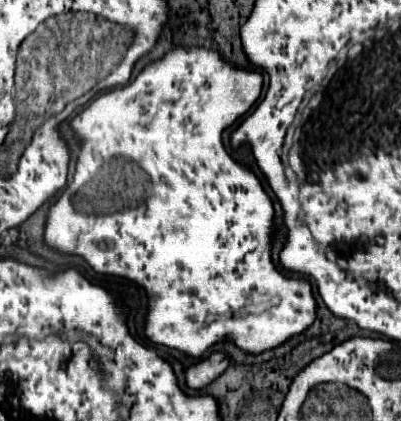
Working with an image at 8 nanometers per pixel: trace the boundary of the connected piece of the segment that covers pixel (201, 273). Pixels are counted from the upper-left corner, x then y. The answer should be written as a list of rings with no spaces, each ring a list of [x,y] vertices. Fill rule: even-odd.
[[[175,48],[171,52],[165,54],[163,60],[157,60],[157,62],[151,62],[131,84],[127,86],[119,86],[119,88],[113,88],[111,92],[107,94],[101,94],[99,98],[95,98],[83,112],[79,112],[71,126],[73,130],[83,138],[83,146],[81,146],[81,152],[79,152],[79,160],[77,160],[77,172],[75,172],[75,178],[71,182],[71,186],[59,196],[59,200],[49,208],[49,216],[47,216],[47,226],[45,226],[45,242],[51,246],[51,248],[57,248],[61,252],[69,252],[69,254],[79,254],[83,256],[95,272],[101,272],[101,274],[111,274],[111,276],[121,276],[121,278],[129,278],[137,284],[141,284],[147,294],[151,296],[149,300],[149,314],[147,314],[147,324],[145,324],[145,334],[149,340],[153,340],[155,344],[165,344],[169,348],[177,348],[189,356],[203,356],[205,350],[209,346],[213,346],[215,342],[223,340],[223,338],[231,338],[233,342],[237,342],[237,346],[245,352],[251,352],[251,354],[259,354],[259,352],[265,352],[269,348],[275,348],[279,344],[283,344],[287,338],[303,332],[305,328],[309,328],[315,320],[315,300],[313,300],[313,294],[311,294],[311,284],[303,278],[287,278],[285,274],[281,274],[277,270],[277,266],[273,264],[271,260],[271,230],[273,230],[273,204],[271,204],[271,198],[265,194],[259,178],[251,172],[249,166],[243,166],[239,164],[231,152],[223,146],[223,140],[221,140],[221,134],[227,126],[231,126],[241,114],[245,114],[253,104],[255,100],[259,98],[261,94],[261,86],[263,86],[263,76],[259,72],[247,72],[247,70],[237,70],[235,66],[227,64],[221,60],[221,56],[213,50],[205,50],[205,48],[191,48],[189,52],[183,50],[183,48]],[[113,156],[127,156],[127,158],[135,158],[135,162],[147,172],[147,176],[151,178],[153,186],[151,186],[151,192],[149,192],[149,198],[145,200],[143,206],[139,208],[131,208],[131,210],[125,210],[125,212],[115,212],[115,214],[103,214],[103,216],[95,216],[95,214],[83,214],[75,208],[73,204],[73,196],[77,194],[77,190],[89,182],[95,172],[103,166],[105,160],[113,158]]]

